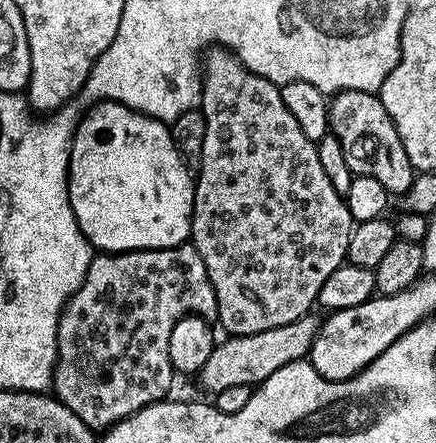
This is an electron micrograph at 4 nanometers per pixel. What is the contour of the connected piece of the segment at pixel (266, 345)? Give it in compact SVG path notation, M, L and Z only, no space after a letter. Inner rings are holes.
M306 315L295 319L295 323L287 323L283 327L271 327L271 331L259 331L255 335L242 337L226 336L225 342L214 344L207 363L203 363L199 380L209 395L219 391L227 391L227 387L247 385L256 387L267 380L279 367L287 367L287 363L295 363L308 358L312 350L313 340L321 329L322 322Z

